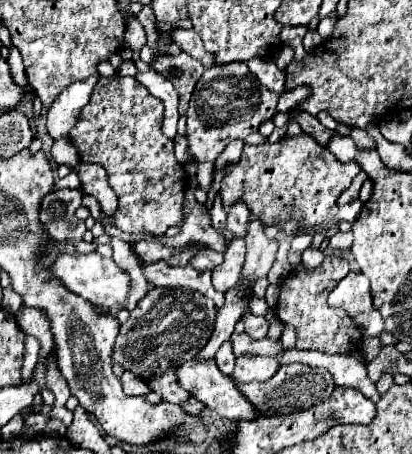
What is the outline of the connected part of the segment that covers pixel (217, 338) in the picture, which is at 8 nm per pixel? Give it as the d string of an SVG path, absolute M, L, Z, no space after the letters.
M229 289L225 293L225 303L223 307L217 309L217 319L215 319L215 327L213 333L205 345L205 349L201 349L201 353L197 353L197 357L193 357L195 361L205 361L205 357L215 357L217 349L229 339L229 335L235 329L237 319L243 315L243 297L237 289Z

